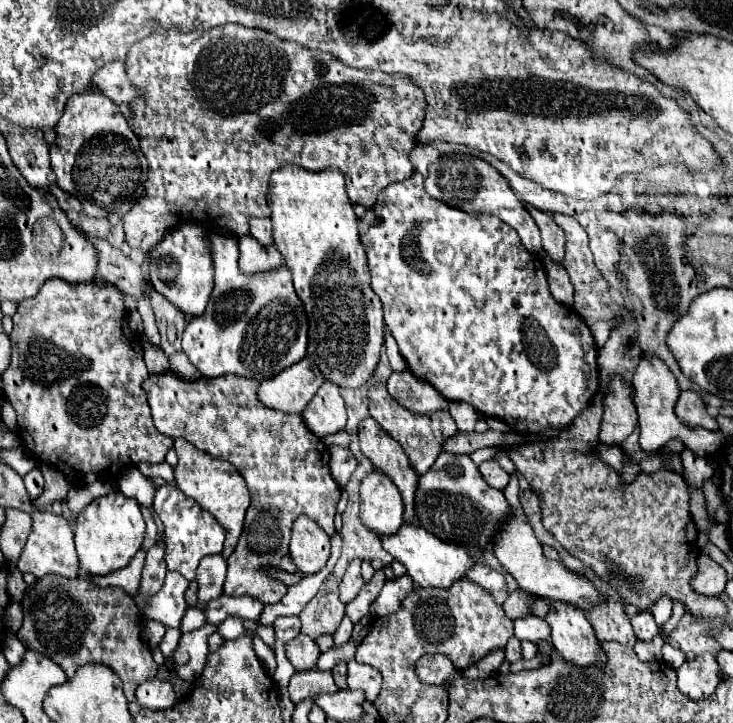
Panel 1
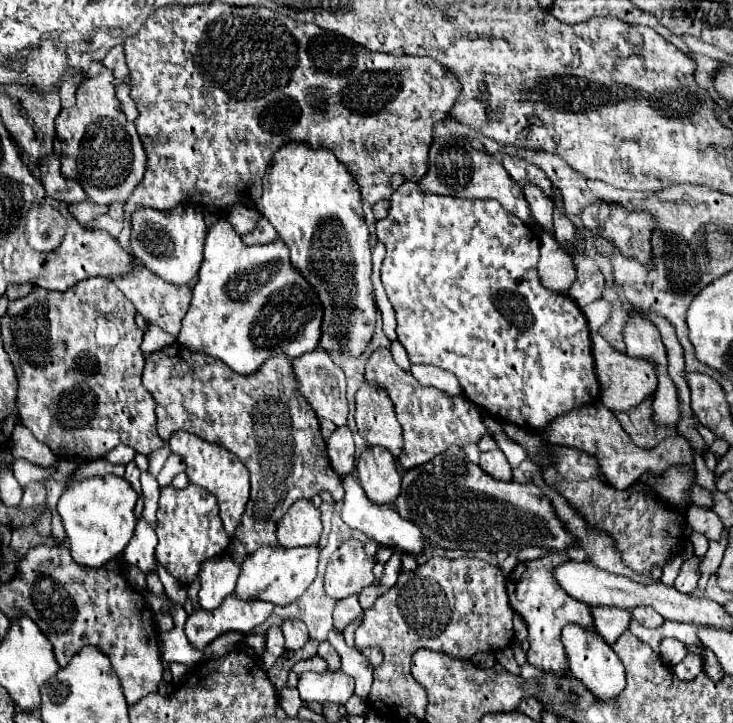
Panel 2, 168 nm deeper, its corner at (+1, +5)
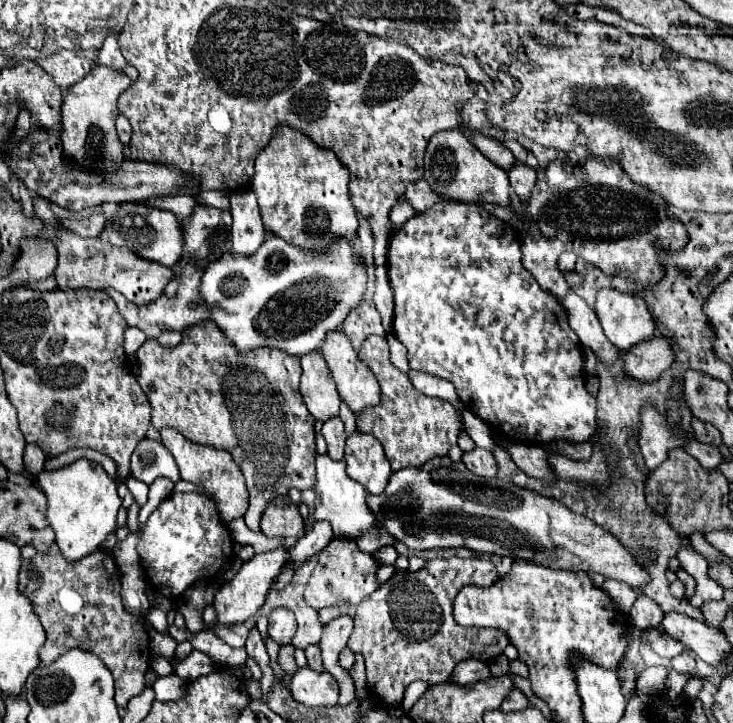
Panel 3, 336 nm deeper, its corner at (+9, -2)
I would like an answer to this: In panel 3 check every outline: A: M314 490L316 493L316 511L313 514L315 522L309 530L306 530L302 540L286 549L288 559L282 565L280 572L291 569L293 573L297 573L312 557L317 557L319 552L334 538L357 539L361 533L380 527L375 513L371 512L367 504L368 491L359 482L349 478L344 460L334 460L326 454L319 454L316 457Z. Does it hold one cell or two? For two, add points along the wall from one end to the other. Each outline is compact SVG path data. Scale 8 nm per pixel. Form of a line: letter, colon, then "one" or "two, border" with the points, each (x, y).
A: two, border (315, 521), (319, 519), (325, 520), (330, 525), (334, 537)

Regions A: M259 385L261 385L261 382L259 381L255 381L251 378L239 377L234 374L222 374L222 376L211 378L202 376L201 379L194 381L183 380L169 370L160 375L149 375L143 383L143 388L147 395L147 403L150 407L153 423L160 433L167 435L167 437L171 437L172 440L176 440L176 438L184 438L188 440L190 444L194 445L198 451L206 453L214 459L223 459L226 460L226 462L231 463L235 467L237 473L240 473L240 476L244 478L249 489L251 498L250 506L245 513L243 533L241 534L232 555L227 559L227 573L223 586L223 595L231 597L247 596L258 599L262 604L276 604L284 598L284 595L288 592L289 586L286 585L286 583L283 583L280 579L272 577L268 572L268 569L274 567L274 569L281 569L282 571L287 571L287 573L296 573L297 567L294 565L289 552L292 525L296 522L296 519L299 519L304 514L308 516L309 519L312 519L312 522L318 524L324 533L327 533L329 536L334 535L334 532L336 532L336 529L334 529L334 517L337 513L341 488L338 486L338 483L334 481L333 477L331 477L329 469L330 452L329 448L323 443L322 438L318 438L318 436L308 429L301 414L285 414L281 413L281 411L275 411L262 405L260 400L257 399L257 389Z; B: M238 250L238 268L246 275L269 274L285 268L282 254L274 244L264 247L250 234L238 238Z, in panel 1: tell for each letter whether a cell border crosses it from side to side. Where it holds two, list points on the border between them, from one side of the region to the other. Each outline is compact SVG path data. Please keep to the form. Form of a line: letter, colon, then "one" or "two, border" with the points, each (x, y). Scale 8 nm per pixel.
A: one
B: one

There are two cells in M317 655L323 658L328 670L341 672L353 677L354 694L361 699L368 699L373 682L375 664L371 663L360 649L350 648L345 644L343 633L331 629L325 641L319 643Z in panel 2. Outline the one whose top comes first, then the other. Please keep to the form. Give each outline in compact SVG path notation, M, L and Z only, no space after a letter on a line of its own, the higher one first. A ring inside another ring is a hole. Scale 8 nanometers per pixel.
M331 629L326 639L340 656L341 672L353 677L354 694L367 700L373 682L375 664L371 663L360 649L350 648L345 644L343 633L336 633L335 629Z
M326 639L325 641L319 643L317 648L317 655L323 658L323 661L327 664L328 670L331 672L339 671L341 667L341 660L339 654L335 651L330 642Z

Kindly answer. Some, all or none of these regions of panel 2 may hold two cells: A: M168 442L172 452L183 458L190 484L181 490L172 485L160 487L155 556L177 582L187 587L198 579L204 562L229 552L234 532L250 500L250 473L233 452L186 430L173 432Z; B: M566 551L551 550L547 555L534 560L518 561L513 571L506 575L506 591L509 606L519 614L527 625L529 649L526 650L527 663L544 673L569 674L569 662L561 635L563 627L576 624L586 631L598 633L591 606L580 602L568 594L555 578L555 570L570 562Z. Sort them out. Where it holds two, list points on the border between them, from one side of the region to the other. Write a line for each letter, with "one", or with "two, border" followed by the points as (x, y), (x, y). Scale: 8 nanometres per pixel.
A: two, border (190, 484), (194, 483), (214, 495), (223, 529), (232, 538)
B: one

